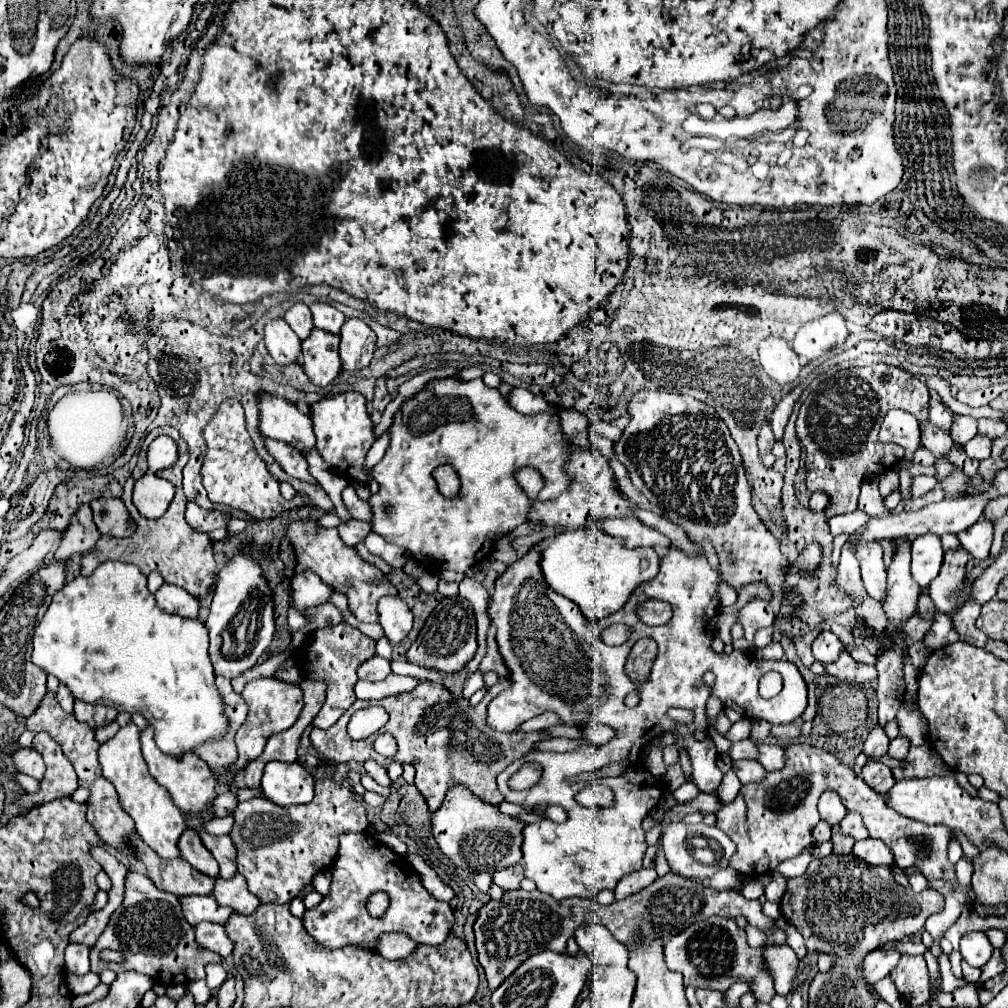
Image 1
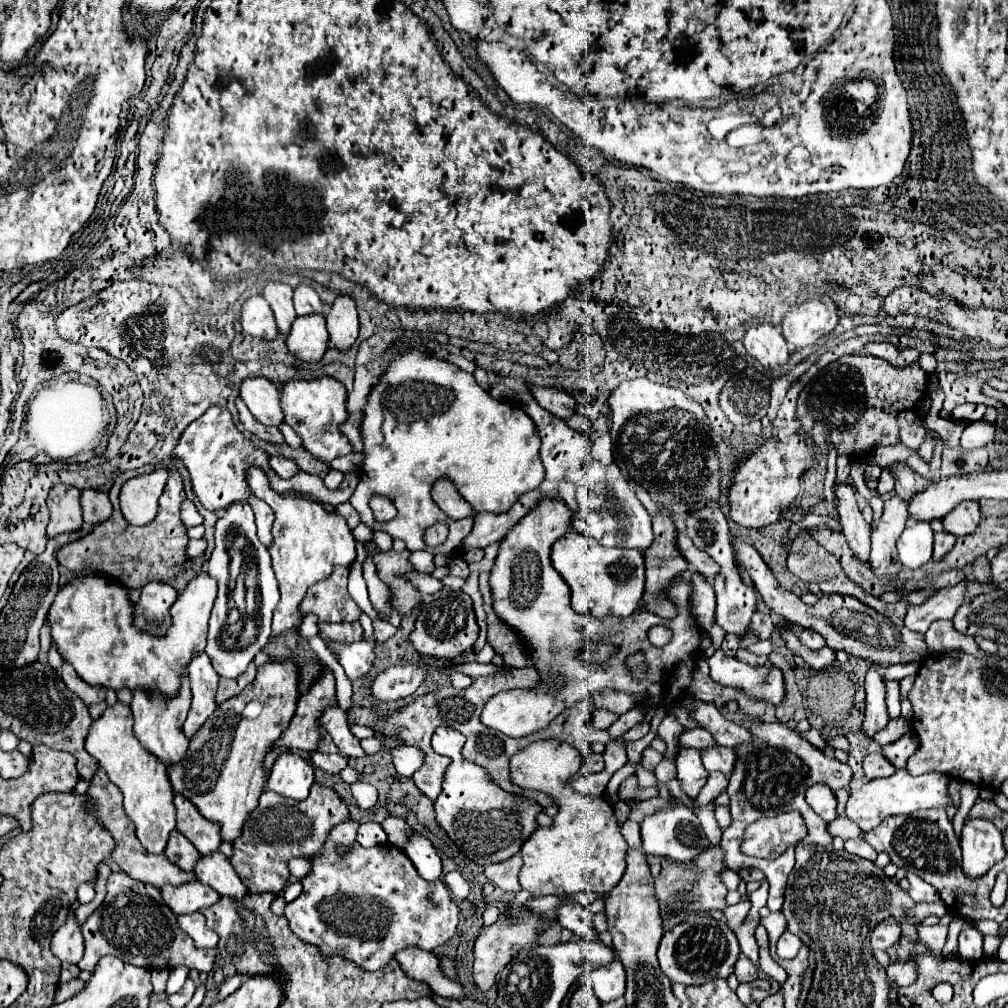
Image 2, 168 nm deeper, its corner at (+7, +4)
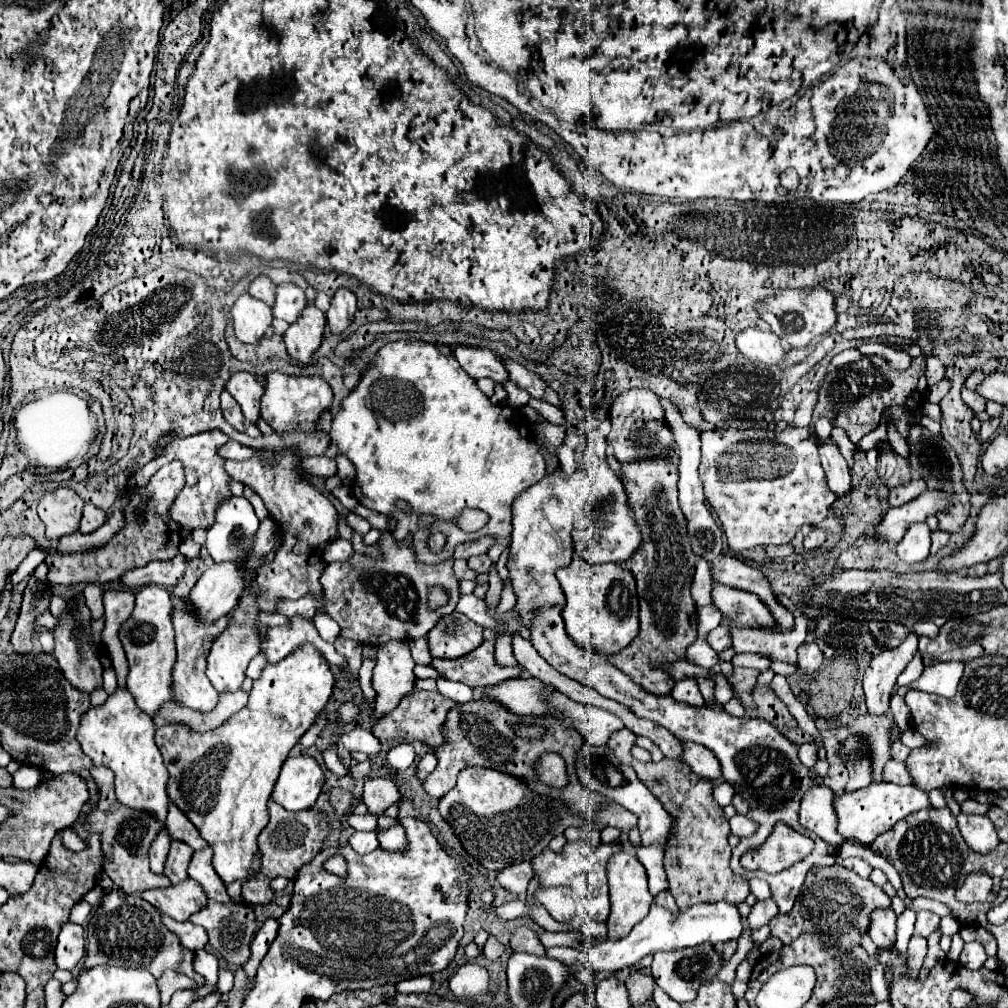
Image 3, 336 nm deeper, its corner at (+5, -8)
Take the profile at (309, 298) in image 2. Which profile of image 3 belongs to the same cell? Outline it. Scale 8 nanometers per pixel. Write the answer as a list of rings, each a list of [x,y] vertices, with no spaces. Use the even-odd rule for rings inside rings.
[[[295,284],[277,286],[277,302],[273,308],[275,318],[283,318],[285,322],[293,324],[293,320],[299,318],[299,312],[303,312],[303,306],[307,306],[307,298],[299,286]]]

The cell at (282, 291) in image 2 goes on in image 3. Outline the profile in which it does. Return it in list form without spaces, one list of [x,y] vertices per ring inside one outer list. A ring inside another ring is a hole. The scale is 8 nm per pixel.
[[[257,276],[249,284],[249,294],[255,296],[257,300],[263,300],[271,308],[275,306],[275,290],[277,290],[277,286],[267,276]]]

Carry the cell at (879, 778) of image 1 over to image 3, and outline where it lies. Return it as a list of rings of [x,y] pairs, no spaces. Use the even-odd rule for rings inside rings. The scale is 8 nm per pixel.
[[[889,760],[883,768],[883,780],[885,782],[893,782],[893,784],[911,784],[911,776],[905,768],[903,762],[895,762],[895,760]]]

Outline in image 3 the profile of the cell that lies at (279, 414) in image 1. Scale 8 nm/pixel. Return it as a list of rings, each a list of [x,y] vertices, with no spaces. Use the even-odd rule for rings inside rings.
[[[237,372],[227,382],[227,390],[239,402],[245,418],[257,424],[257,420],[261,418],[259,400],[263,396],[263,386],[257,382],[257,378],[249,372]]]

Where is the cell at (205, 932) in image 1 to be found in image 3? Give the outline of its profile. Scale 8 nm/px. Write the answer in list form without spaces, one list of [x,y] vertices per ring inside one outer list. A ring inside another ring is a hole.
[[[163,916],[163,924],[167,924],[167,928],[169,928],[171,932],[175,932],[175,934],[179,936],[181,944],[183,944],[187,950],[191,950],[191,952],[203,950],[203,948],[207,948],[207,944],[209,944],[207,932],[205,932],[203,928],[199,928],[197,924],[193,924],[193,922],[177,922],[177,920],[169,918],[169,916]]]

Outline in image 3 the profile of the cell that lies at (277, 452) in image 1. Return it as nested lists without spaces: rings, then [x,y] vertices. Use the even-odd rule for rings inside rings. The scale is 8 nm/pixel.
[[[227,390],[221,394],[221,410],[223,410],[223,416],[227,418],[227,422],[231,422],[239,432],[243,432],[243,434],[247,434],[247,436],[251,436],[251,438],[263,436],[261,430],[243,416],[239,404],[235,402],[235,398],[233,398]]]

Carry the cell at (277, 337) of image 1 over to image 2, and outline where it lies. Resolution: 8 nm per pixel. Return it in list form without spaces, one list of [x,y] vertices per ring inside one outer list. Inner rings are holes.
[[[253,296],[241,306],[241,328],[257,338],[273,340],[277,336],[277,324],[273,312],[263,296]]]

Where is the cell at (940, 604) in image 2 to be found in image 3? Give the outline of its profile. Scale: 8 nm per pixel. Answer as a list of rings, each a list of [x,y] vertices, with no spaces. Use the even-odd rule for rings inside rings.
[[[909,632],[907,640],[893,650],[873,656],[869,668],[863,676],[863,690],[867,698],[867,710],[871,716],[889,716],[889,698],[893,694],[893,686],[897,676],[905,670],[905,666],[913,660],[917,652],[919,636]]]

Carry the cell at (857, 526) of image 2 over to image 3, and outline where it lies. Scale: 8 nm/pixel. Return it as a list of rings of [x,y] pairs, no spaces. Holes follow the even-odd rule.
[[[827,440],[819,442],[819,454],[823,462],[823,470],[827,474],[827,482],[831,492],[835,492],[837,498],[849,498],[851,494],[851,472],[847,468],[847,462],[843,460],[839,448]]]

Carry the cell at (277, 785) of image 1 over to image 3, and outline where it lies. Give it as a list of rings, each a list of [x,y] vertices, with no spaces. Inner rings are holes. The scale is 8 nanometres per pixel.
[[[291,754],[281,768],[271,798],[285,810],[307,810],[315,804],[323,786],[323,770],[311,756]]]

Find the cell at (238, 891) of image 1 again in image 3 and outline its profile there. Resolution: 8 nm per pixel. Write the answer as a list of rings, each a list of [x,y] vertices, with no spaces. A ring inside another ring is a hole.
[[[211,848],[195,852],[191,858],[191,864],[189,864],[189,878],[199,882],[211,900],[233,902],[233,898],[227,894],[227,888],[223,886],[223,880],[219,880],[219,874],[215,872],[211,860],[213,860]]]

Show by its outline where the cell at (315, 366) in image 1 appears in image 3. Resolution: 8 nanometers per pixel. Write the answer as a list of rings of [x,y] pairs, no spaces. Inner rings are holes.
[[[307,306],[301,318],[291,324],[283,336],[289,356],[301,364],[311,364],[315,352],[323,342],[325,324],[325,314],[315,306]]]

